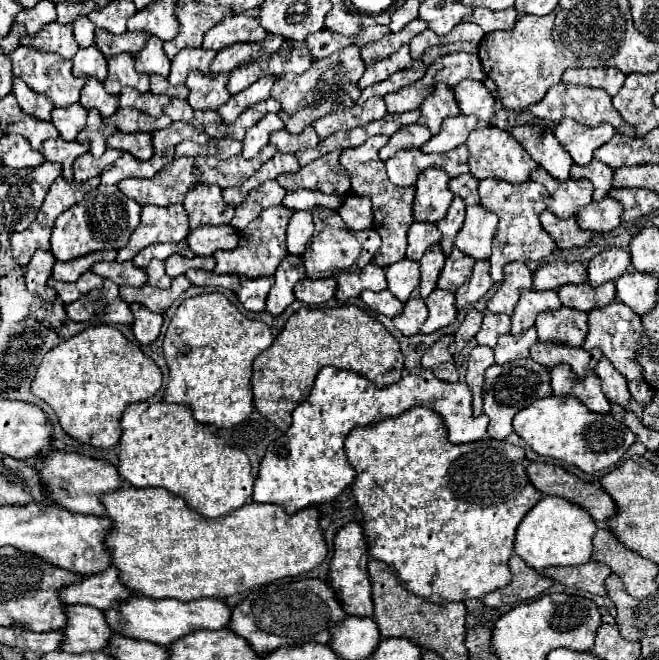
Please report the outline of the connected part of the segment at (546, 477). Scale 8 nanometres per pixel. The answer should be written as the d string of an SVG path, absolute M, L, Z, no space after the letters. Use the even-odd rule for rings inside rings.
M530 463L528 477L544 495L560 495L576 505L582 505L598 523L616 515L614 499L592 481L582 481L574 473L554 463Z

